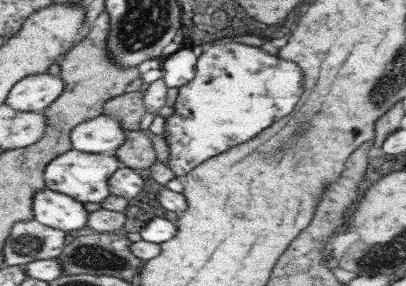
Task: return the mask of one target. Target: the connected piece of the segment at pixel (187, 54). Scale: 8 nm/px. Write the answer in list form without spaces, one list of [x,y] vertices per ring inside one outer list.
[[[190,45],[164,60],[162,73],[168,87],[180,88],[187,82],[195,80],[198,56],[199,49]]]

